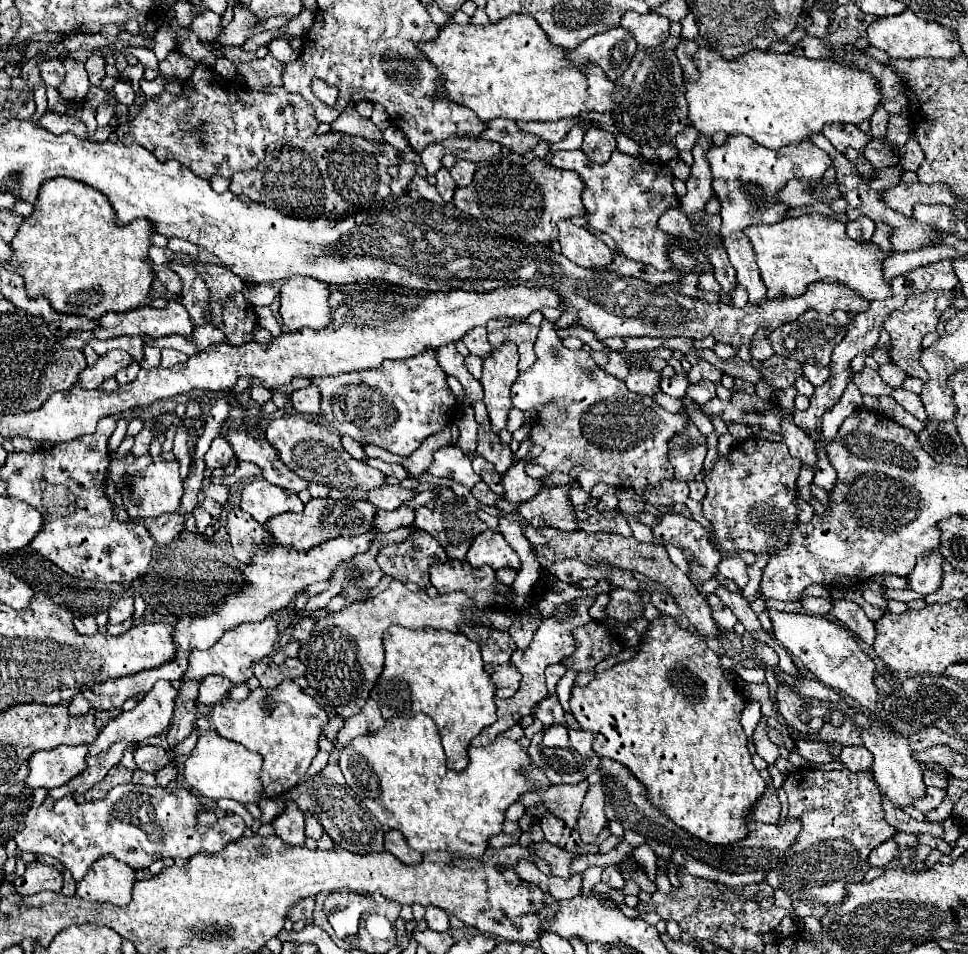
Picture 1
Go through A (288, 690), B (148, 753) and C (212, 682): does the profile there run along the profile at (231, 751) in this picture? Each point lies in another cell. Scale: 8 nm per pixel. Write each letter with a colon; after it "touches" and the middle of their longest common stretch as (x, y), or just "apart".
A: touches (248, 750)
B: apart
C: apart

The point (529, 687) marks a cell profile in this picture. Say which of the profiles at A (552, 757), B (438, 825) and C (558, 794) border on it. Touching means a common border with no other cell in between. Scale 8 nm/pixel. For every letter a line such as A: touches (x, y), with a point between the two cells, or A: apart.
A: apart
B: touches (485, 746)
C: apart

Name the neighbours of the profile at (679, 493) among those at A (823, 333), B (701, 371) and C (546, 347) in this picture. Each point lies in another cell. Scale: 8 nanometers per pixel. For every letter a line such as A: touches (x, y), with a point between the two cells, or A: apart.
A: apart
B: apart
C: touches (655, 486)

